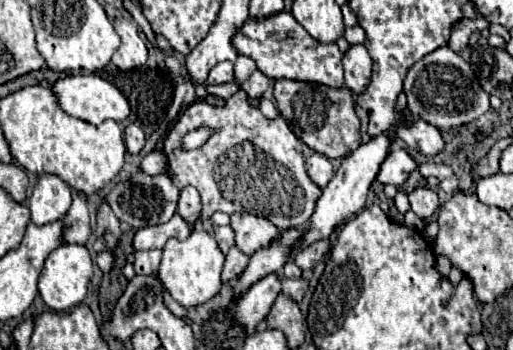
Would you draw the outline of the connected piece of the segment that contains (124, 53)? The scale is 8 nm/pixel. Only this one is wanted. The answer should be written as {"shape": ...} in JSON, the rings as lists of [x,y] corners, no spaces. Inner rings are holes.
{"shape":[[[116,19],[114,29],[118,31],[122,45],[112,55],[112,63],[120,71],[130,71],[130,69],[142,67],[148,59],[148,49],[146,49],[146,43],[140,39],[138,29],[126,19]]]}

